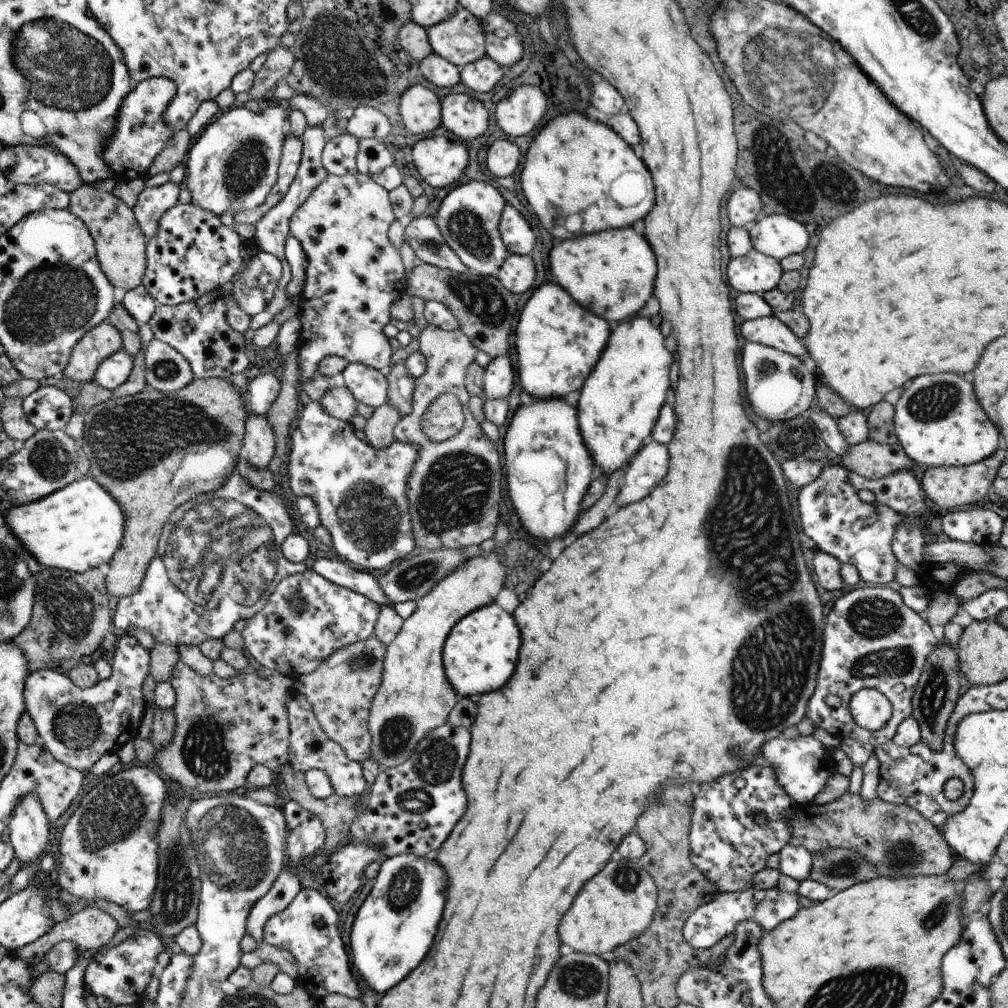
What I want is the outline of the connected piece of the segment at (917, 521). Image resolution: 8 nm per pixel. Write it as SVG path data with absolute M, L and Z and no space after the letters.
M850 471L847 482L856 491L865 489L873 493L876 504L888 506L901 517L892 538L892 551L898 562L916 572L925 564L922 557L922 548L925 546L924 536L927 528L923 525L923 519L928 507L926 506L925 493L914 474L910 471L899 471L885 478L873 480L864 479L862 476Z

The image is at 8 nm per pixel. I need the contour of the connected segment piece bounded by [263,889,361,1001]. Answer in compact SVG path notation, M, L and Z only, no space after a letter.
M305 889L292 900L291 905L283 912L272 917L265 927L263 941L290 952L297 965L296 984L303 987L317 1001L327 995L337 993L346 997L358 998L360 990L350 972L348 954L338 932L338 914L330 902L311 889Z

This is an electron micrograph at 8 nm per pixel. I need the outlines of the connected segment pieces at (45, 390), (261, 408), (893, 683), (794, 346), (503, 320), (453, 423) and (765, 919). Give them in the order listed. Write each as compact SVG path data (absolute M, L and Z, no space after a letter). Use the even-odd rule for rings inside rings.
M42 386L23 398L23 412L32 426L45 431L63 430L73 414L74 402L56 386Z
M260 374L250 381L245 392L245 402L255 416L268 417L268 411L281 392L279 374Z
M868 585L846 592L836 600L826 619L817 686L807 705L807 718L812 720L814 726L841 740L859 741L862 745L872 748L890 743L896 735L898 726L912 715L912 700L916 686L924 666L928 663L928 656L931 656L939 646L939 641L924 616L908 609L900 594L886 586ZM863 689L875 689L888 698L892 715L881 730L868 731L853 720L849 703L852 696Z
M773 315L760 319L746 320L742 326L742 336L746 340L758 342L787 354L796 355L809 362L804 344L798 339L786 324L780 323Z
M418 261L416 268L408 273L403 292L411 297L418 296L425 302L430 300L446 304L453 313L453 316L458 320L459 329L468 336L468 339L478 351L485 352L492 359L508 355L508 350L510 350L508 338L510 338L510 334L515 330L519 319L517 312L518 304L514 300L513 293L506 290L497 277L478 275L470 270L466 270L466 272L454 272Z
M447 393L430 404L421 426L427 438L440 443L460 432L464 422L461 403L455 395Z
M754 887L744 891L710 896L709 902L700 906L688 918L683 929L684 939L694 949L710 949L720 942L722 937L734 932L738 924L745 921L759 925L763 934L771 932L801 910L798 898L798 894L782 892L778 887L765 890Z

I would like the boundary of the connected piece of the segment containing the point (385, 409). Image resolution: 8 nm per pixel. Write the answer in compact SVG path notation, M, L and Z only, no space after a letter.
M388 404L376 409L362 429L366 435L367 444L375 450L383 450L393 444L393 431L401 418L401 415Z

